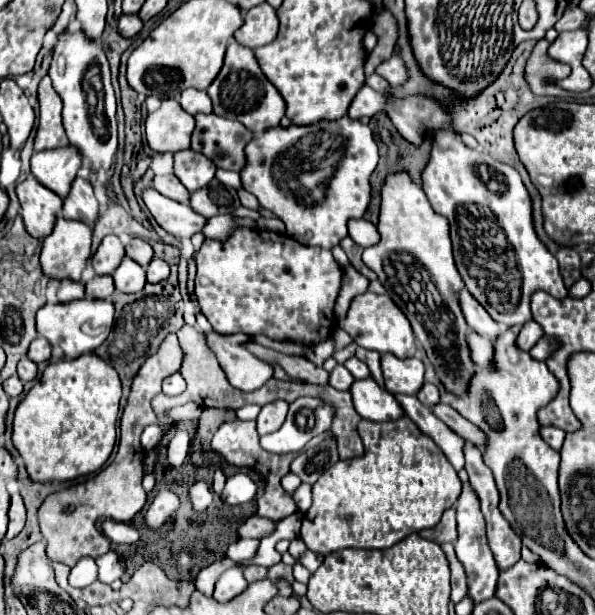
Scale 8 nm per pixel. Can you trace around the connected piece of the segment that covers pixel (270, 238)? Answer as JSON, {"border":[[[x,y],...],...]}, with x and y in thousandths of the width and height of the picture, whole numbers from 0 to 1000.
{"border":[[[397,367],[387,384],[380,390],[356,390],[356,387],[346,387],[339,403],[333,407],[333,416],[329,416],[329,481],[333,481],[333,494],[339,498],[339,507],[343,514],[350,517],[350,524],[356,527],[356,533],[363,540],[373,540],[373,543],[400,543],[400,540],[410,540],[410,543],[420,543],[420,546],[430,546],[430,543],[444,543],[450,550],[461,550],[461,553],[491,553],[491,556],[504,556],[511,563],[528,563],[541,553],[551,550],[551,543],[561,537],[565,530],[565,520],[561,520],[561,491],[565,491],[565,481],[568,481],[568,472],[571,472],[571,455],[575,455],[575,436],[565,429],[558,410],[545,407],[545,403],[518,403],[497,390],[491,390],[487,384],[481,380],[464,380],[464,377],[450,377],[450,374],[437,374],[437,371],[410,371],[410,367]]]}

